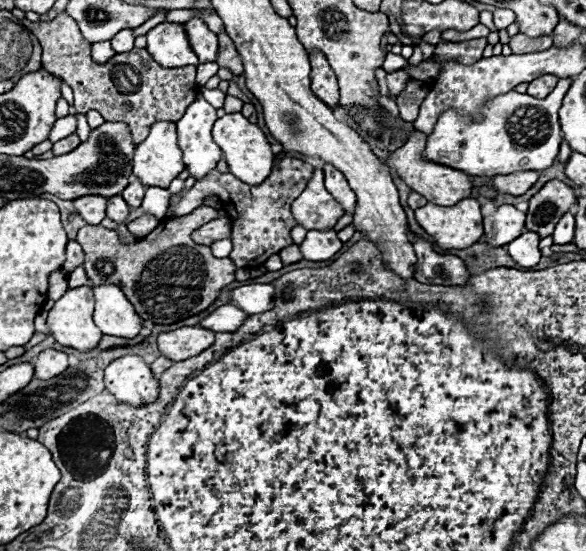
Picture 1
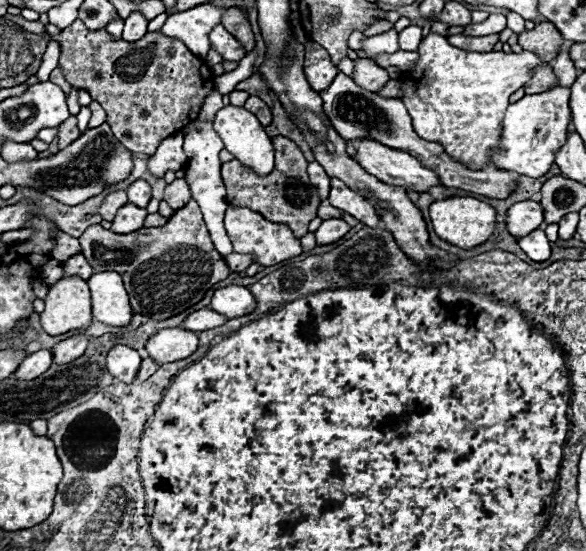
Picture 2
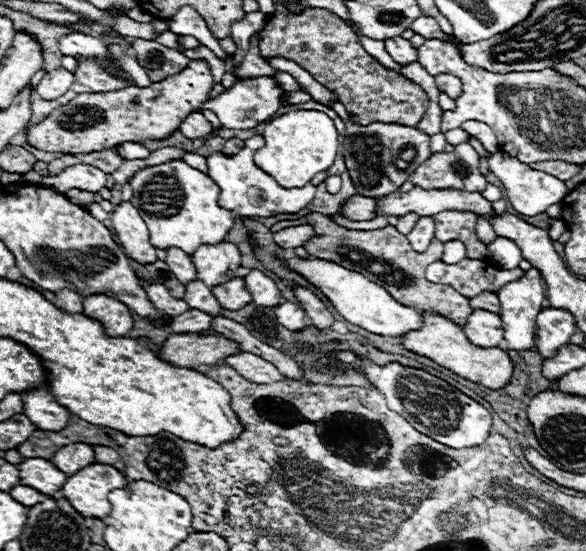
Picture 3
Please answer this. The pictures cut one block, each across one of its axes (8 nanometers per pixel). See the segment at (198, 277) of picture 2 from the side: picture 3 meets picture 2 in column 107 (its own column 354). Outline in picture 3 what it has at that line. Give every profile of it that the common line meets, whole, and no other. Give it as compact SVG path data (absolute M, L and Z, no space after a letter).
M313 212L300 218L300 220L283 220L274 224L270 230L278 232L292 226L304 226L312 224L316 230L316 236L310 238L304 248L314 258L328 258L330 262L336 262L348 270L356 270L370 278L372 282L384 286L392 298L396 298L404 306L412 306L418 310L434 310L448 320L464 326L468 322L468 316L472 314L472 308L468 304L468 298L452 290L452 286L446 284L434 284L426 280L426 266L440 260L444 254L444 244L440 244L436 238L432 240L432 246L424 254L416 254L404 234L400 234L394 226L384 226L378 230L348 230L340 224L336 224L326 214Z

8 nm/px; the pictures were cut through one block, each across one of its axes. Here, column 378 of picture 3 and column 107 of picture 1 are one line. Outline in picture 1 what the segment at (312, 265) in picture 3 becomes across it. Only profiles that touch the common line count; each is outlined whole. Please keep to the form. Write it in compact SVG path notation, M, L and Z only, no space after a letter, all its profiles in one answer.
M94 286L94 322L106 336L134 338L142 328L142 318L126 300L118 286Z

